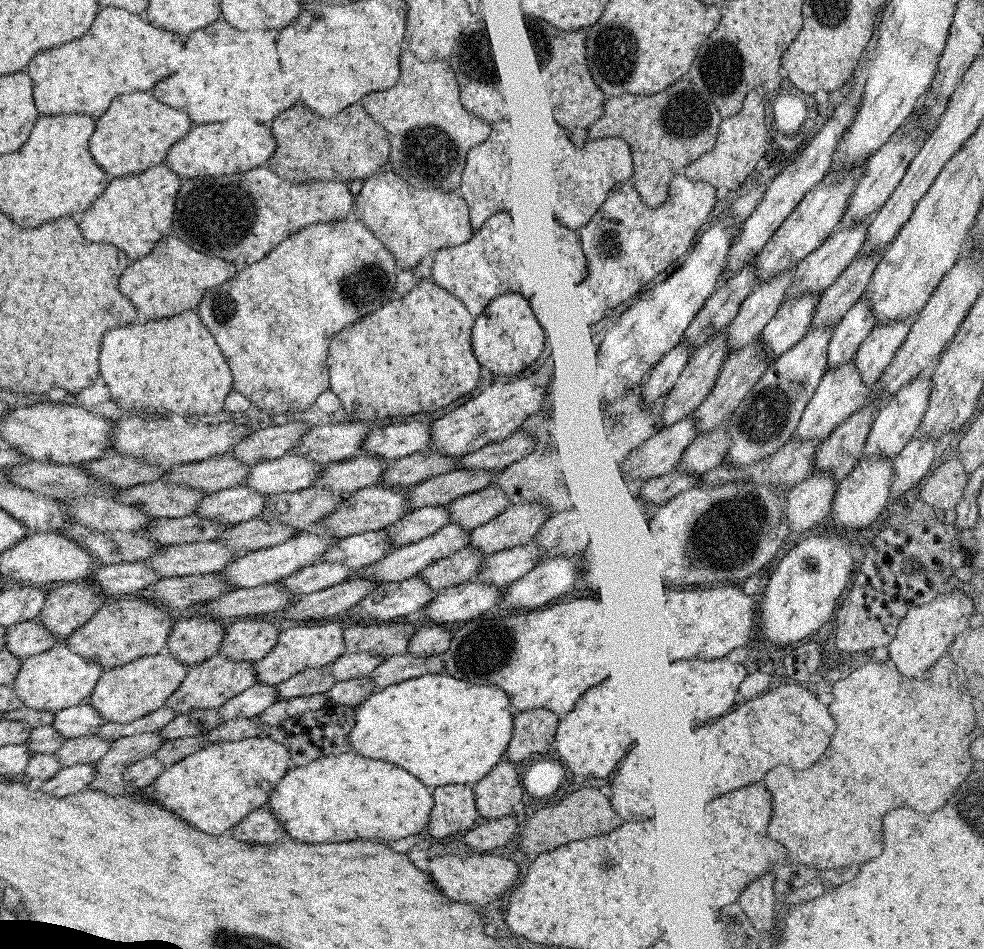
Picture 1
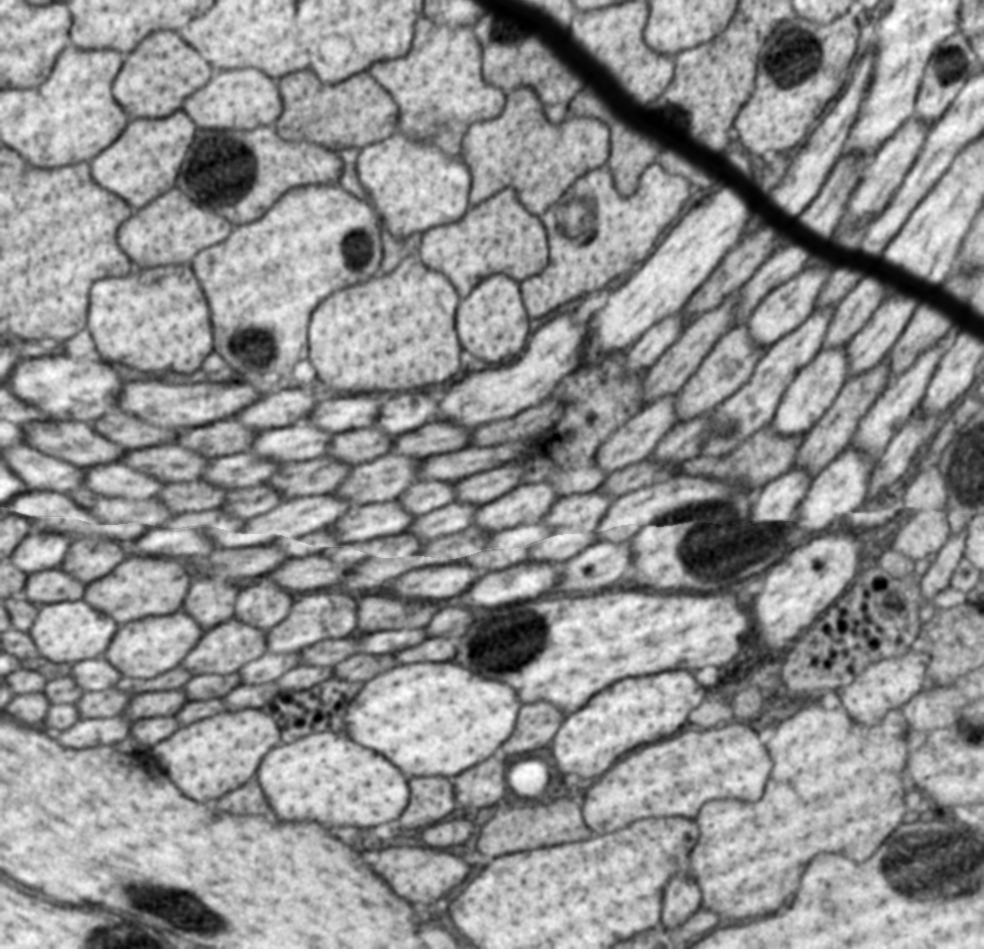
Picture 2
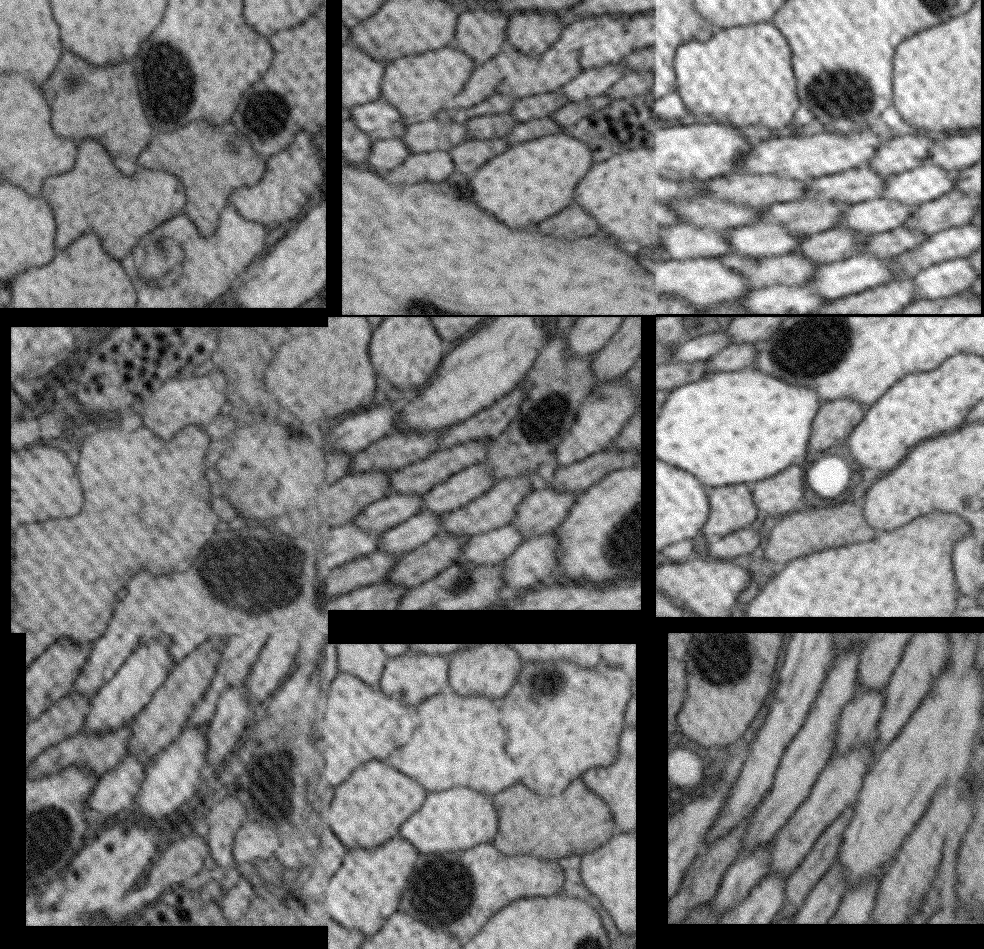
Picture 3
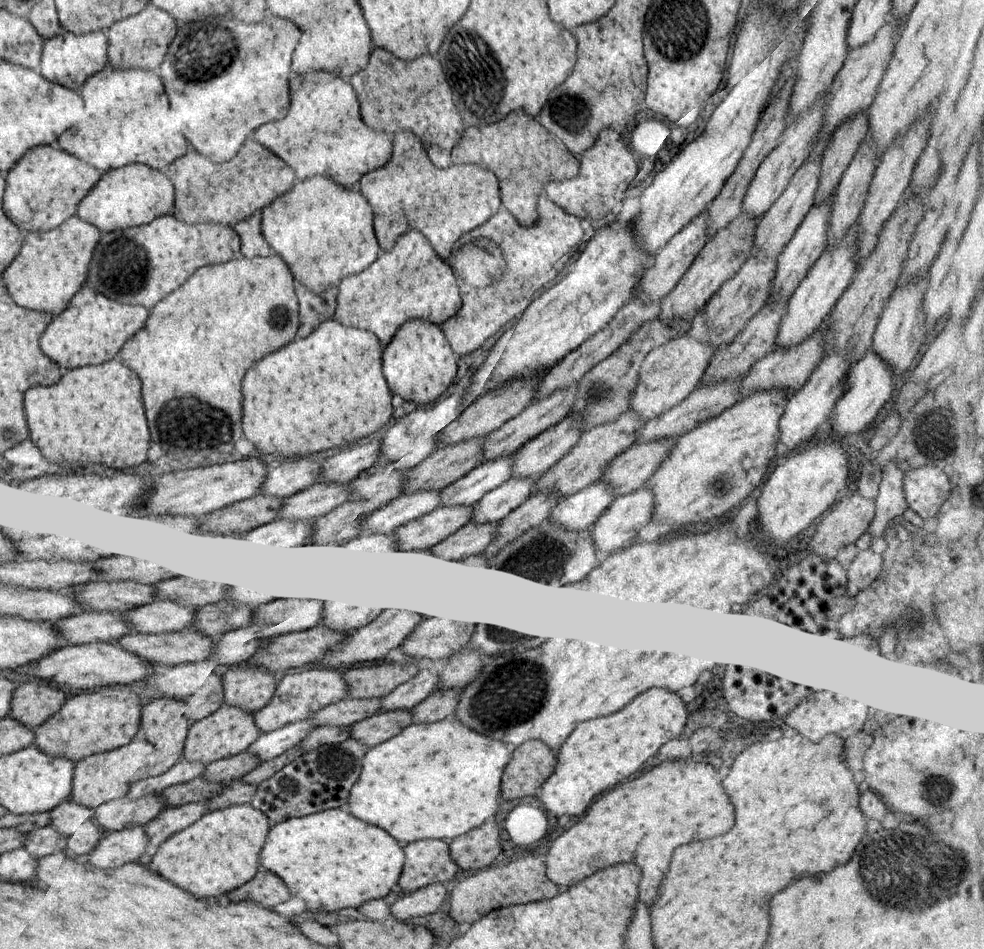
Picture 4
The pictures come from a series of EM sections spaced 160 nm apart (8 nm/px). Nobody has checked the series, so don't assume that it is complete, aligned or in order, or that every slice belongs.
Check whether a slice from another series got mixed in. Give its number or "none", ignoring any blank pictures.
none

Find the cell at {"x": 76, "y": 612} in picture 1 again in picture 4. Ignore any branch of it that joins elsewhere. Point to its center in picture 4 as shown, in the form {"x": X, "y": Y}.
{"x": 32, "y": 705}

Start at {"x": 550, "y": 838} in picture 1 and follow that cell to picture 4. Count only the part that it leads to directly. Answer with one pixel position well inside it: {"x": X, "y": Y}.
{"x": 525, "y": 882}

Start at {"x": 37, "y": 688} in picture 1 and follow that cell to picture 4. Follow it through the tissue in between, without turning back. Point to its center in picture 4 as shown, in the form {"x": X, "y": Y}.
{"x": 25, "y": 783}

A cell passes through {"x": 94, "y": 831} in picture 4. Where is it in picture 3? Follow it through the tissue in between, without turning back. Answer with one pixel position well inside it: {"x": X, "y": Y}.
{"x": 386, "y": 155}

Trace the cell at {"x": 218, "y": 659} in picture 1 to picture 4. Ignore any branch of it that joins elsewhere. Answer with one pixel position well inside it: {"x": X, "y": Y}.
{"x": 230, "y": 731}

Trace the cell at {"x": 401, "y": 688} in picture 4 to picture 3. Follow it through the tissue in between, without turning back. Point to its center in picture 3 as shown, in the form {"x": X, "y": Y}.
{"x": 702, "y": 349}

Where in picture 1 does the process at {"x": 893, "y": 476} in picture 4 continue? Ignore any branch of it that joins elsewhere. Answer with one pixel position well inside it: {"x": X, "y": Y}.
{"x": 982, "y": 442}

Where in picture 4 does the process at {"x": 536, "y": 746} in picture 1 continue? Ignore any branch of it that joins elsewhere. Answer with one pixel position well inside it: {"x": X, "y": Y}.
{"x": 530, "y": 764}

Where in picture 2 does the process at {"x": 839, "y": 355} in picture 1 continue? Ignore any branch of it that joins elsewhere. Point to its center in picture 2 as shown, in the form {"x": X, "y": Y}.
{"x": 853, "y": 311}

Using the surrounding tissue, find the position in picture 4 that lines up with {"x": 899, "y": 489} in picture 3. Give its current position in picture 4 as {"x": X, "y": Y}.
{"x": 585, "y": 842}

